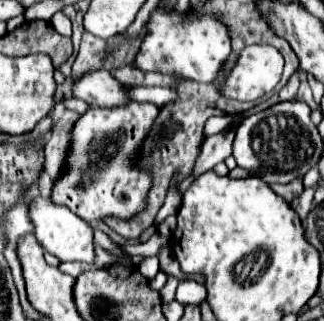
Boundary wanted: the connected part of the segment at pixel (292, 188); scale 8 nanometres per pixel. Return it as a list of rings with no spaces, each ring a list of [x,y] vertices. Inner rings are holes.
[[[295,179],[293,183],[287,183],[287,185],[271,185],[271,189],[279,195],[279,197],[283,197],[285,201],[293,201],[295,197],[299,197],[301,193],[303,193],[303,183],[301,183],[301,179]]]

